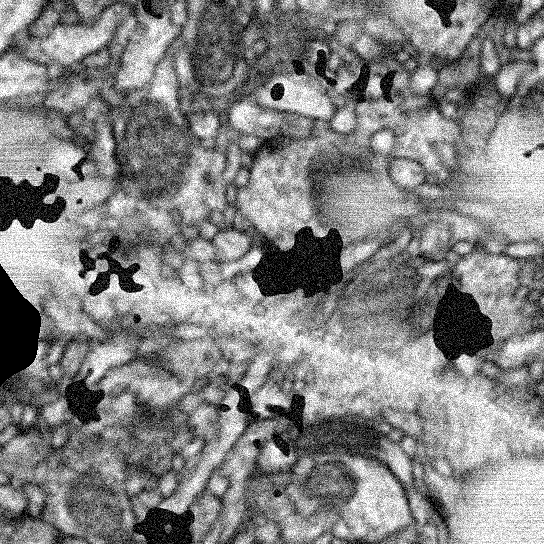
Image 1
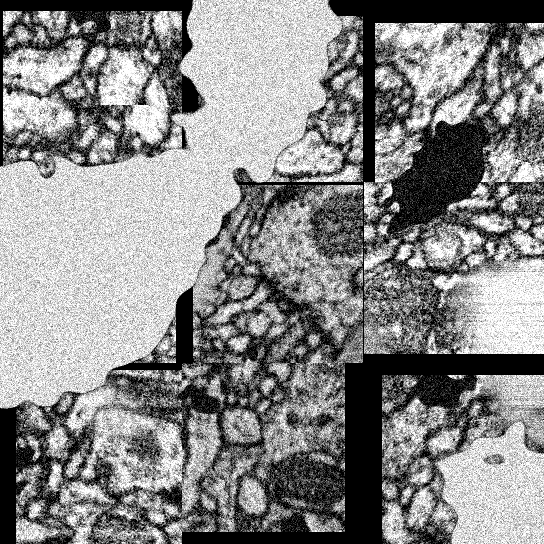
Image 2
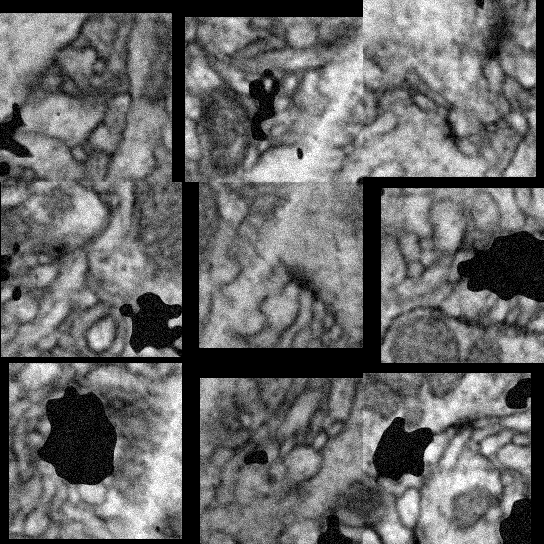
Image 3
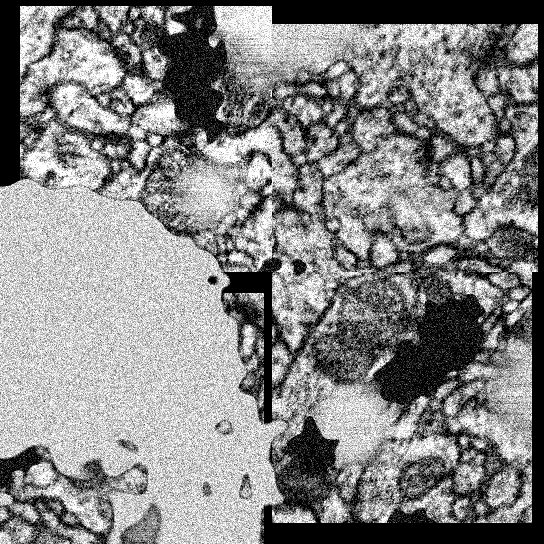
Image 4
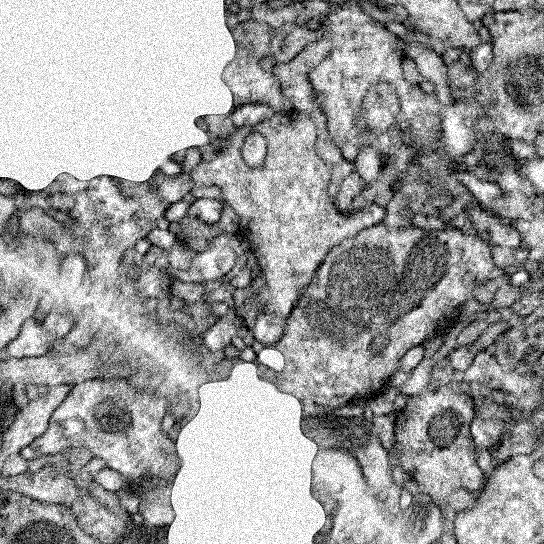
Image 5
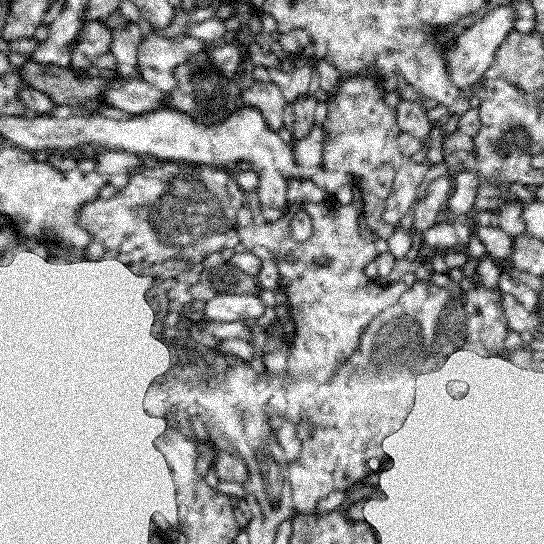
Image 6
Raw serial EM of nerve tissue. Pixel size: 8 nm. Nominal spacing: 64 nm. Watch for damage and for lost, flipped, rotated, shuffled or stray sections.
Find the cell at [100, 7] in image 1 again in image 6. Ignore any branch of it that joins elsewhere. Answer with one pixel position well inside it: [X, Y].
[26, 14]

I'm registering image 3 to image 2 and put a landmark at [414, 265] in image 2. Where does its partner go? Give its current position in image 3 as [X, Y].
[445, 310]

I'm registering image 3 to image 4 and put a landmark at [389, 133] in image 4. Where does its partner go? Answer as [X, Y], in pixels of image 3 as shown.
[414, 111]

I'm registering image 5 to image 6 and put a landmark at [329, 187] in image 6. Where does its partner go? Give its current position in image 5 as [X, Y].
[285, 103]

